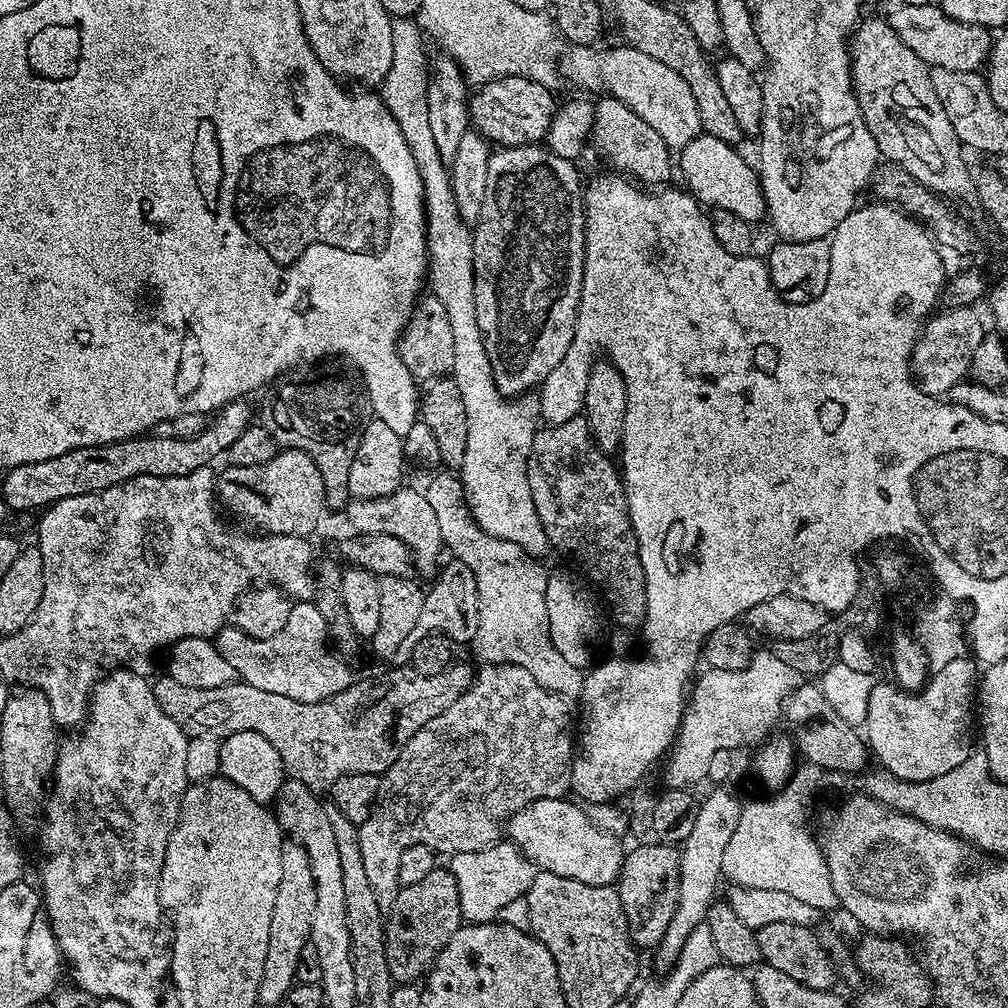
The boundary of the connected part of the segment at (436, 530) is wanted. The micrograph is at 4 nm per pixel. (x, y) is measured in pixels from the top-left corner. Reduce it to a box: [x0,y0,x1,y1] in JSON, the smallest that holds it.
[346,486,444,577]

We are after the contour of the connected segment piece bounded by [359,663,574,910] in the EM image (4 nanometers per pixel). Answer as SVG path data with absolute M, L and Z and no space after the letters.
M485 663L481 668L481 672L479 669L475 673L471 686L462 694L462 698L458 698L458 702L454 702L454 706L450 706L450 710L442 710L442 714L438 714L434 722L426 722L426 726L422 726L422 730L418 730L418 734L414 734L414 738L406 742L394 766L390 766L387 772L383 773L378 798L370 810L370 818L366 818L366 822L359 825L362 866L366 870L366 879L370 882L380 907L385 910L391 908L394 898L402 887L398 878L398 862L402 859L402 850L406 850L406 846L418 846L419 844L430 846L437 854L477 852L483 848L491 848L501 839L502 829L506 822L520 808L524 808L532 800L564 798L569 795L572 786L572 757L574 755L574 724L572 728L572 716L568 713L569 701L563 696L546 690L546 686L542 686L538 678L534 678L522 666Z

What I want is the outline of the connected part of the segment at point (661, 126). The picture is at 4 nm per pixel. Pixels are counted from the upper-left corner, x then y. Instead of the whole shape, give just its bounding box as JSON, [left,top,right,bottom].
[562,46,701,149]

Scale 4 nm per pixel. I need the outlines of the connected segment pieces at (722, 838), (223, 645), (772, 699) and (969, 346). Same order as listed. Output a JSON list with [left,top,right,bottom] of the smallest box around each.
[[653,786,743,975],[214,600,354,702],[664,650,802,789],[910,306,986,398]]

